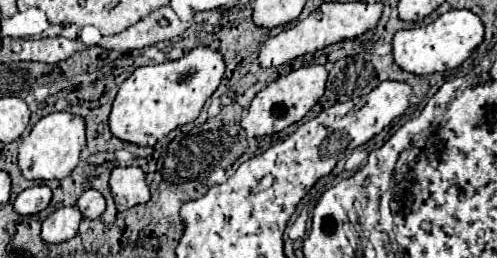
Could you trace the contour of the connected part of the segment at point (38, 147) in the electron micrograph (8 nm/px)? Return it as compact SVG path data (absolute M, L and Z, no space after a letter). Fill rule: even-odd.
M50 113L42 117L18 147L18 167L30 181L36 179L64 179L78 163L78 155L86 143L84 119L72 113Z

